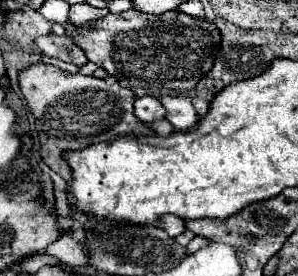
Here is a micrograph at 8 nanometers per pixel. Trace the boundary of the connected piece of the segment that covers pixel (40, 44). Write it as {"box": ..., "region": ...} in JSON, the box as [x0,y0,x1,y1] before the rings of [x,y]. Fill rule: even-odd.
{"box":[34,32,88,66],"region":[[[50,32],[50,34],[46,34],[46,36],[38,36],[38,38],[34,40],[34,48],[36,48],[40,54],[44,54],[44,56],[60,58],[60,60],[64,60],[64,62],[72,62],[72,64],[78,64],[78,66],[82,66],[82,64],[88,62],[84,50],[82,50],[82,48],[74,42],[74,38],[68,36],[68,34],[58,36],[58,34]]]}

